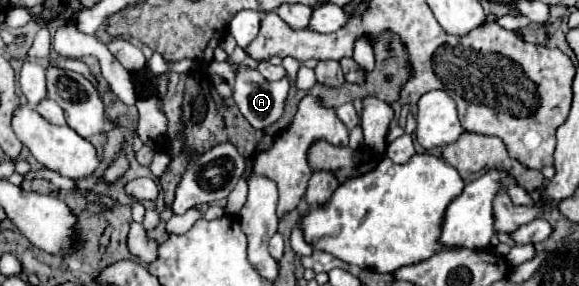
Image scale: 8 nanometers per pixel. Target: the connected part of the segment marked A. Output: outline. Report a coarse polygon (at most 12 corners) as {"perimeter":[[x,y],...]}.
{"perimeter":[[240,65],[234,101],[254,129],[284,111],[288,79]]}

